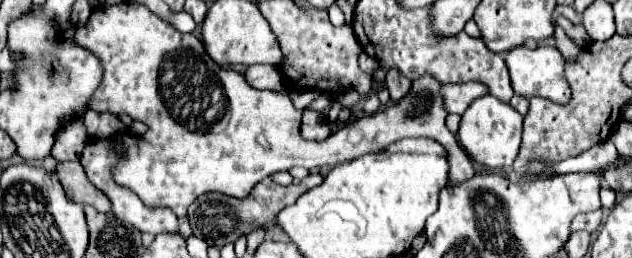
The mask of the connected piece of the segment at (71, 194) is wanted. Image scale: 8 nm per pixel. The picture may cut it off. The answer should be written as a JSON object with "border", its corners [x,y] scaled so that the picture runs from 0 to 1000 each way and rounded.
{"border":[[[92,632],[89,678],[95,686],[95,709],[101,717],[104,764],[111,779],[142,795],[161,826],[174,826],[174,779],[139,702],[127,632]]]}

